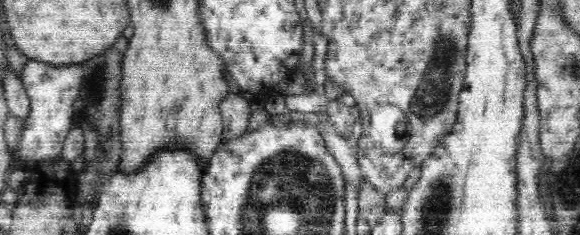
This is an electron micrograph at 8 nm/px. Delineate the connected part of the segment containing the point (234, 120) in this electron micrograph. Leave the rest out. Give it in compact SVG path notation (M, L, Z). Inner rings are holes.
M230 92L225 97L220 108L223 124L220 143L233 141L249 129L250 103L251 100L244 94L234 95Z

